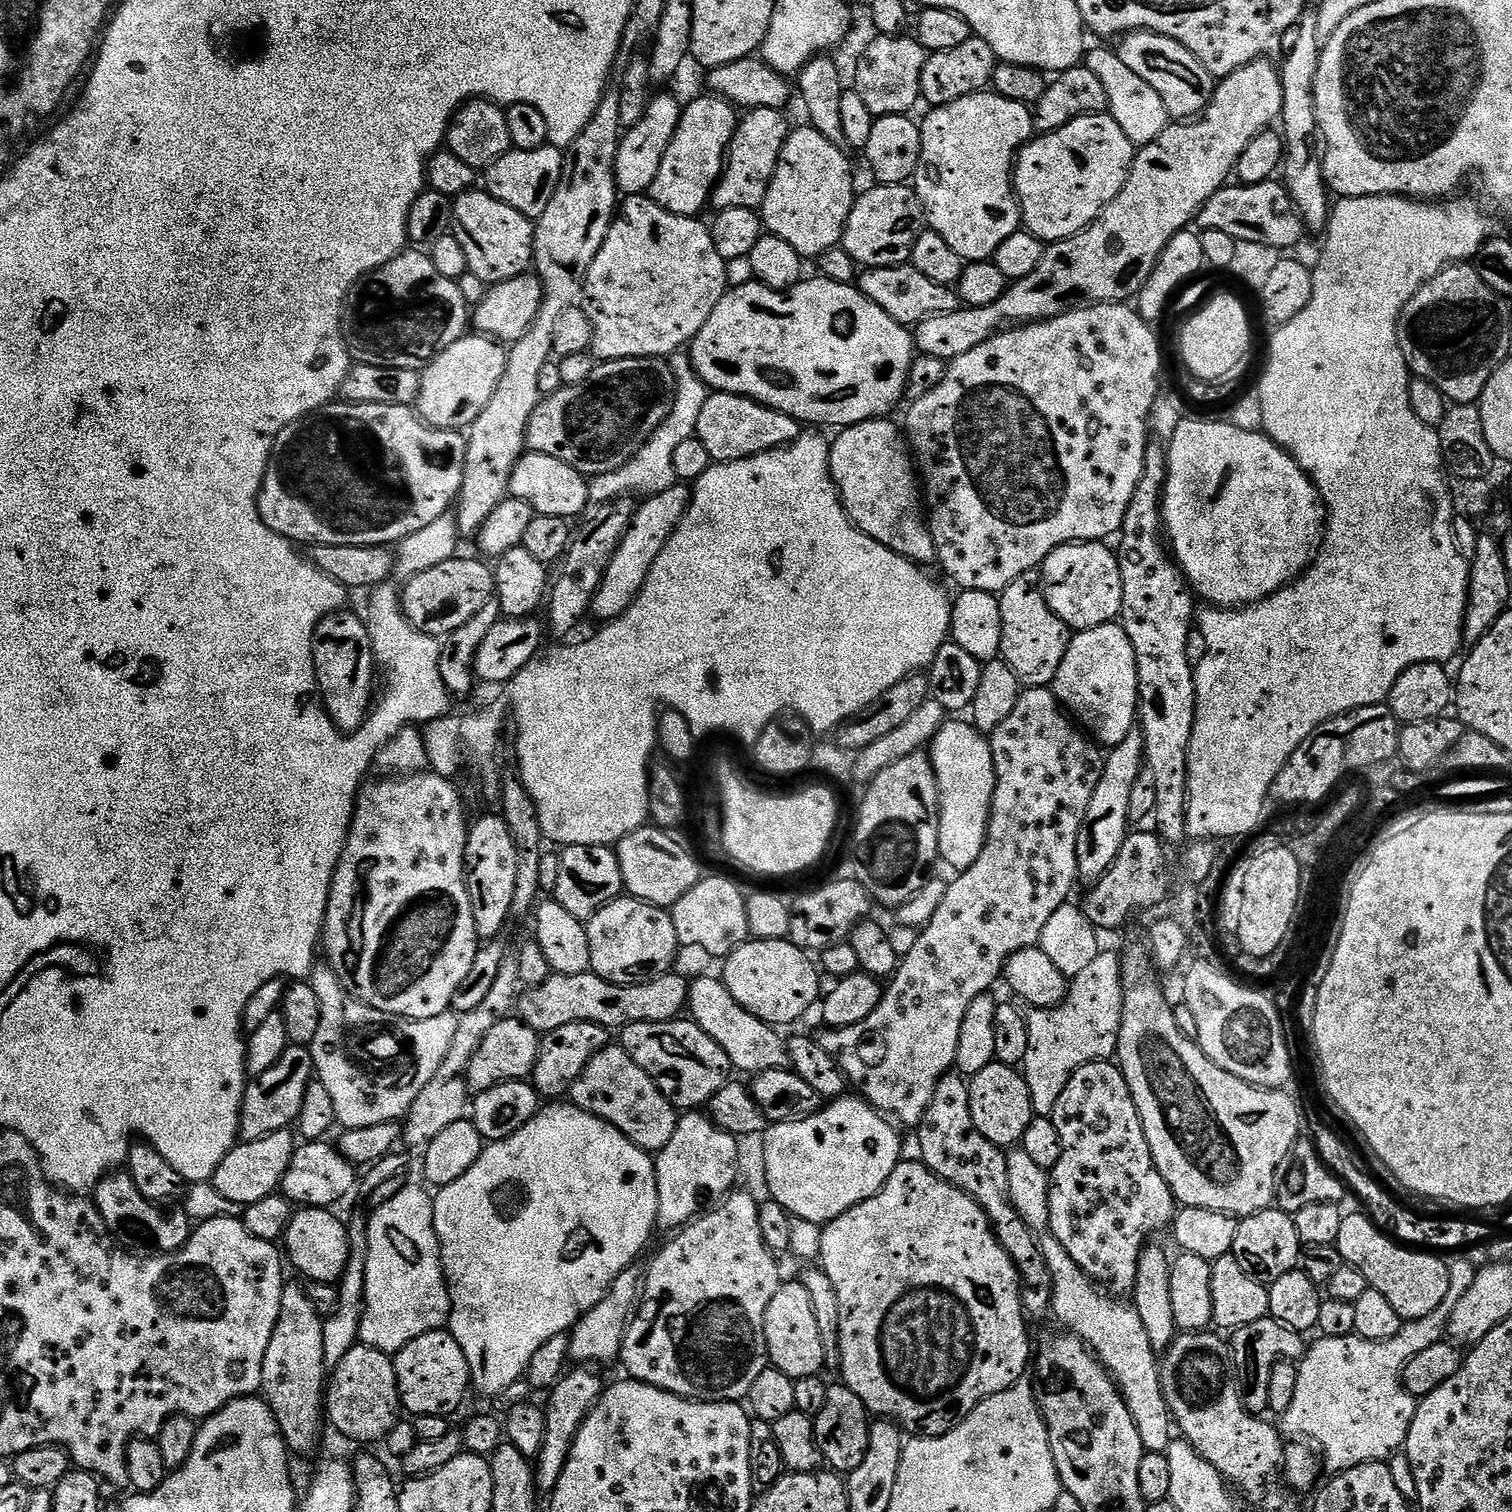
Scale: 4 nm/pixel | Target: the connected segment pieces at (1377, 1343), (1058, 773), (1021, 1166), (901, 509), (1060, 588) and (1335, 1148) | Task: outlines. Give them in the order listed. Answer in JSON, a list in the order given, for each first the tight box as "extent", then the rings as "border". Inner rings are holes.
[{"extent":[1282,1259,1478,1473],"border":[[[1454,1259],[1448,1269],[1450,1290],[1442,1306],[1426,1314],[1426,1318],[1401,1323],[1394,1338],[1367,1340],[1355,1334],[1342,1338],[1320,1336],[1307,1345],[1298,1361],[1298,1382],[1290,1410],[1282,1414],[1283,1431],[1293,1432],[1296,1435],[1293,1437],[1303,1438],[1319,1449],[1325,1473],[1387,1462],[1403,1449],[1418,1403],[1417,1397],[1404,1389],[1402,1377],[1406,1362],[1445,1339],[1450,1316],[1473,1285],[1478,1271],[1477,1265],[1470,1261]]]},{"extent":[815,687,1104,1130],"border":[[[1051,687],[1021,691],[1018,706],[990,734],[996,785],[986,842],[982,854],[978,854],[978,862],[948,884],[946,898],[942,898],[934,918],[917,935],[920,937],[909,946],[908,953],[903,953],[895,976],[884,988],[880,1005],[854,1026],[825,1027],[824,1032],[815,1033],[822,1050],[840,1064],[855,1087],[856,1084],[860,1087],[859,1095],[897,1125],[905,1124],[909,1130],[919,1128],[938,1082],[953,1071],[962,1018],[966,1018],[970,1002],[1003,977],[1004,967],[1015,952],[1039,945],[1046,922],[1058,906],[1069,903],[1068,895],[1078,884],[1078,830],[1086,818],[1086,806],[1090,806],[1094,786],[1102,778],[1104,756],[1075,727]]]},{"extent":[1006,1146,1174,1453],"border":[[[1016,1146],[1006,1155],[1006,1171],[1014,1210],[1018,1210],[1022,1222],[1026,1222],[1030,1234],[1034,1234],[1036,1245],[1052,1279],[1051,1315],[1056,1315],[1068,1327],[1065,1329],[1071,1335],[1079,1336],[1111,1374],[1116,1387],[1124,1395],[1130,1414],[1136,1420],[1145,1452],[1167,1453],[1168,1445],[1174,1439],[1174,1421],[1162,1394],[1158,1354],[1150,1346],[1150,1337],[1142,1326],[1142,1318],[1138,1318],[1131,1303],[1113,1298],[1107,1291],[1101,1290],[1097,1281],[1086,1275],[1078,1262],[1074,1262],[1074,1258],[1066,1254],[1066,1246],[1062,1246],[1062,1242],[1054,1238],[1054,1230],[1050,1230],[1052,1215],[1048,1201],[1050,1176],[1046,1169],[1036,1165],[1024,1148]]]},{"extent":[828,418,936,566],"border":[[[888,418],[867,420],[837,431],[836,440],[834,436],[830,444],[828,467],[832,470],[832,480],[840,492],[840,501],[844,503],[844,509],[856,527],[861,528],[870,538],[882,542],[882,546],[894,550],[899,556],[921,566],[928,566],[928,563],[936,560],[936,547],[928,529],[926,504],[918,483],[918,472],[901,429],[897,425],[896,429],[890,421]]]},{"extent":[1039,542,1122,633],"border":[[[1104,542],[1063,544],[1044,559],[1039,569],[1044,597],[1073,633],[1113,623],[1122,610],[1122,578],[1117,553]]]},{"extent":[1310,1119,1484,1250],"border":[[[1313,1119],[1310,1139],[1315,1144],[1322,1162],[1335,1176],[1340,1177],[1345,1189],[1352,1192],[1361,1200],[1363,1211],[1367,1213],[1373,1224],[1381,1232],[1395,1238],[1405,1246],[1411,1246],[1417,1250],[1440,1250],[1436,1248],[1468,1248],[1484,1232],[1484,1224],[1476,1214],[1456,1214],[1460,1216],[1419,1216],[1408,1208],[1403,1208],[1394,1197],[1388,1193],[1385,1185],[1377,1184],[1371,1175],[1363,1167],[1351,1164],[1348,1159],[1352,1152],[1348,1149],[1347,1139],[1344,1136],[1334,1134],[1330,1126],[1326,1126],[1320,1119]]]}]

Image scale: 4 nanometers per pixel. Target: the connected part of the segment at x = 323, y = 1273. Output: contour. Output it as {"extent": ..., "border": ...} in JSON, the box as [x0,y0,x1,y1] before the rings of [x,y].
{"extent":[282,1207,348,1284],"border":[[[301,1207],[293,1211],[292,1221],[282,1237],[287,1263],[291,1267],[293,1264],[305,1276],[304,1280],[313,1284],[336,1284],[348,1265],[348,1225],[334,1213],[326,1208]]]}

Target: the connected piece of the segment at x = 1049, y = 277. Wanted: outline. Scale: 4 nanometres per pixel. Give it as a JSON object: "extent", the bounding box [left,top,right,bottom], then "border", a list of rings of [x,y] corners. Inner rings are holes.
{"extent":[915,58,1282,362],"border":[[[1261,58],[1234,70],[1234,74],[1223,77],[1213,87],[1212,100],[1204,109],[1202,118],[1193,119],[1191,122],[1169,123],[1153,144],[1143,145],[1137,151],[1126,186],[1122,186],[1118,198],[1107,204],[1098,219],[1089,228],[1083,228],[1077,236],[1049,243],[1042,254],[1042,262],[1038,262],[1038,270],[1034,270],[1034,274],[1026,274],[1026,278],[1009,283],[1004,296],[998,298],[998,302],[981,308],[962,306],[957,312],[931,316],[915,325],[915,351],[951,362],[966,354],[966,350],[982,346],[982,342],[1009,326],[1049,320],[1063,312],[1071,312],[1073,308],[1083,308],[1089,304],[1128,302],[1131,301],[1131,296],[1132,299],[1139,297],[1142,286],[1150,278],[1170,238],[1185,231],[1195,221],[1196,213],[1210,198],[1210,194],[1229,183],[1242,150],[1246,150],[1246,146],[1250,146],[1250,142],[1258,138],[1258,134],[1271,129],[1279,121],[1282,110],[1282,82],[1277,65],[1272,63],[1271,59]]]}

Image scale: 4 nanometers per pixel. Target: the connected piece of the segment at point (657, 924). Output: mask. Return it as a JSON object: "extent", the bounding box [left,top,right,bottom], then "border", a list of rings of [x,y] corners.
{"extent":[586,894,681,984],"border":[[[627,894],[602,906],[586,925],[591,971],[615,984],[646,984],[656,976],[665,976],[673,971],[676,952],[681,951],[671,915]]]}

